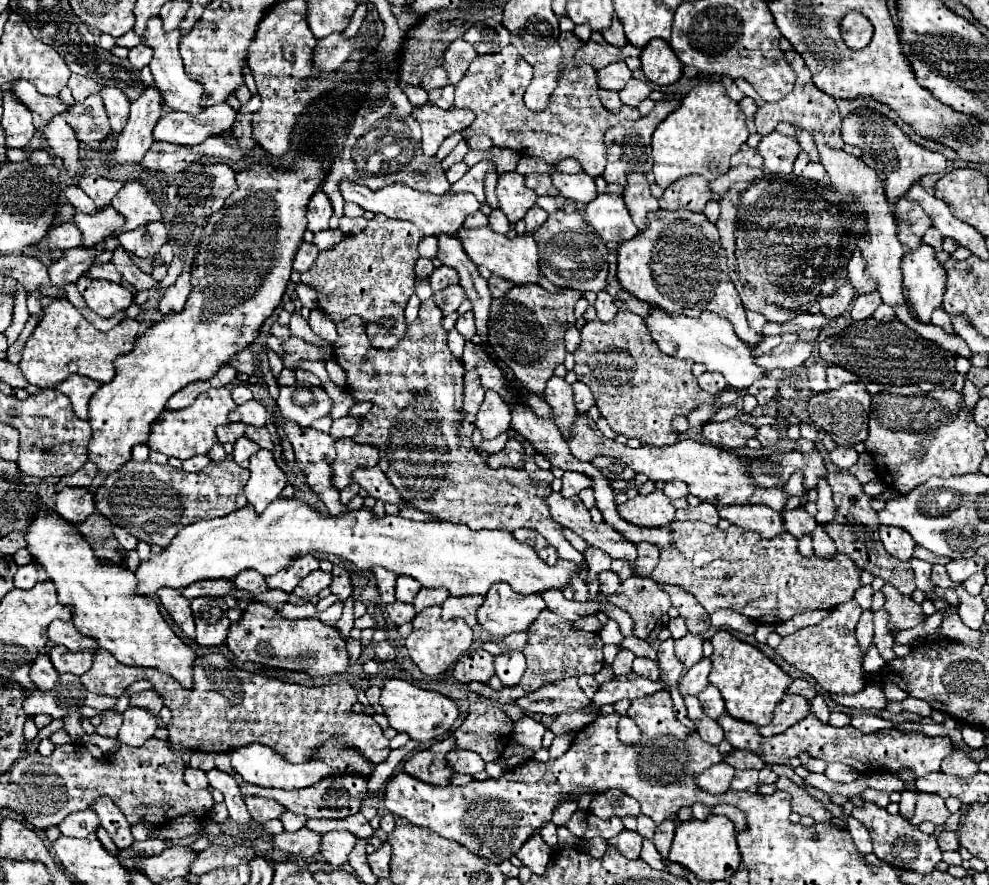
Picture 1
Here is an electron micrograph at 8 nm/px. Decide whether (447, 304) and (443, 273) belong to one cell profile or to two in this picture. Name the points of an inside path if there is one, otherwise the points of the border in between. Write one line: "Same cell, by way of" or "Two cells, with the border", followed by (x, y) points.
Two cells, with the border (434, 292), (439, 292), (442, 291), (444, 288), (450, 287), (451, 285), (459, 284)

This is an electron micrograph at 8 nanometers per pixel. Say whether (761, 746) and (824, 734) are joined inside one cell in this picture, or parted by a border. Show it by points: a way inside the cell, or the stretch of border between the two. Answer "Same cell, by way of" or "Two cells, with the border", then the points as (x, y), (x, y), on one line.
Same cell, by way of (786, 739), (812, 739), (821, 730)

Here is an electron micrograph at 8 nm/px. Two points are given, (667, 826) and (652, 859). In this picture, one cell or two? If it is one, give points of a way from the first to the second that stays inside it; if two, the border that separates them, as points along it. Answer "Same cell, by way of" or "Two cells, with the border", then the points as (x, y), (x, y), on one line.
Two cells, with the border (653, 840), (653, 843), (655, 844), (657, 851), (661, 854), (661, 857), (664, 860)

